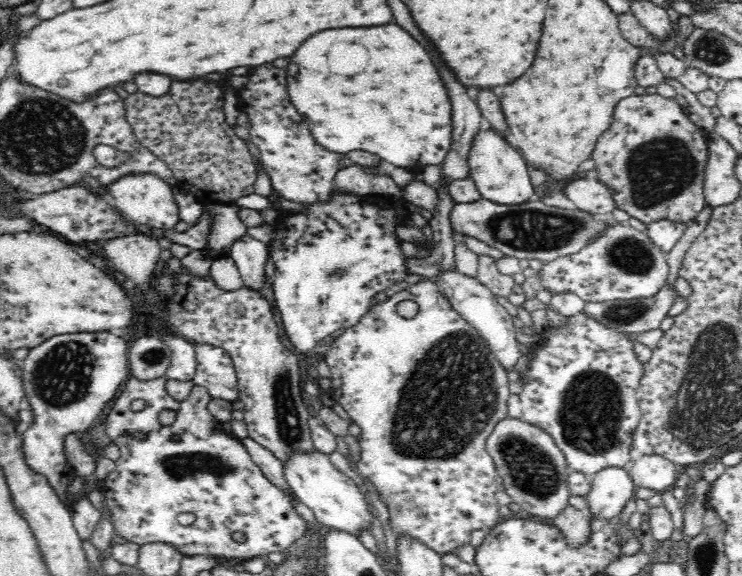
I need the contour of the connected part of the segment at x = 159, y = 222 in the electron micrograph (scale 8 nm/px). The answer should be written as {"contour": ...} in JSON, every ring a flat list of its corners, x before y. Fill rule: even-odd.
{"contour":[[140,171,140,174,124,174,122,178,114,179,112,184,102,187,103,193,109,198,110,204,130,223,140,224,147,228,173,228,180,219,176,201,172,197,172,188,164,179,157,178,150,171]]}

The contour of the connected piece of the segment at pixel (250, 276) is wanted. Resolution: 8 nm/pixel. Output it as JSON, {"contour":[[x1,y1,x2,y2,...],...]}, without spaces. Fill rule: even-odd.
{"contour":[[248,233,230,246,230,257,236,262,243,284,262,289,266,283,265,266,269,258,268,245,254,240]]}

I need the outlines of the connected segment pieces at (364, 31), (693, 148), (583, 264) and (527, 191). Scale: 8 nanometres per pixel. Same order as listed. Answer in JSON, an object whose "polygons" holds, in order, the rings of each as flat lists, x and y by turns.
{"polygons":[[[386,24,386,26,372,26,372,28,342,28,342,30,324,30,316,34,314,38,308,38,306,46,298,50,298,54,292,56,292,62,288,66,288,90,290,90,290,100,298,112,304,117,304,122,310,127,312,135,316,141,324,147,338,153,345,154,346,151,354,149,366,150,378,155,383,162,388,162,394,166,419,170,429,164,443,164,446,156,450,152,453,142,452,112,450,112,450,98,446,94,444,82,440,80,440,74,430,60,428,52,400,26,396,24]],[[658,93,634,94,618,102,614,122,610,130,606,130,606,134,602,134,598,140,592,158,598,166,598,179,610,188,617,207,626,211,630,217,642,221,646,226,658,220,689,224,706,204,706,137,706,131,690,120,689,113,676,103,674,97,668,98]],[[618,223,602,234,594,243,578,254,546,262,539,273,528,271,529,279,537,289,546,288,552,294,574,291,584,302,618,301,653,295,668,276,667,253,652,243,646,232]],[[496,127,478,129,471,136,466,162,468,175,481,196,487,200,502,204,522,204,534,196,535,190,530,184,525,158,520,156,516,147]]]}

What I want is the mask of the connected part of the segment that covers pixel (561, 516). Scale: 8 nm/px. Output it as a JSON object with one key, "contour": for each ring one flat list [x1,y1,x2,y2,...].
{"contour":[[568,504,558,515,549,521,562,529,564,536,568,538,568,544,574,548,574,546,584,544,588,540,590,532,592,532,589,524,587,524,587,520,589,519,588,512,588,508,578,510,578,508,574,508,574,506]]}

